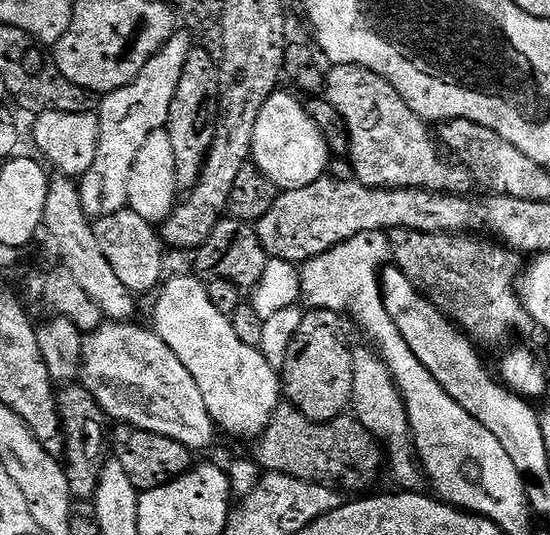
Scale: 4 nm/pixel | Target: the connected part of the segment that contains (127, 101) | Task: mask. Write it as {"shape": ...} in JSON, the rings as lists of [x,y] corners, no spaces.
{"shape":[[[184,31],[172,34],[171,39],[163,45],[138,71],[130,83],[113,93],[103,94],[98,105],[100,134],[94,161],[83,177],[79,178],[78,190],[84,214],[89,219],[99,219],[122,211],[128,203],[128,184],[134,159],[142,151],[142,143],[154,135],[154,131],[165,128],[170,115],[170,103],[174,103],[174,91],[178,89],[178,79],[182,77],[182,67],[186,65],[186,55],[194,47],[194,41]]]}

